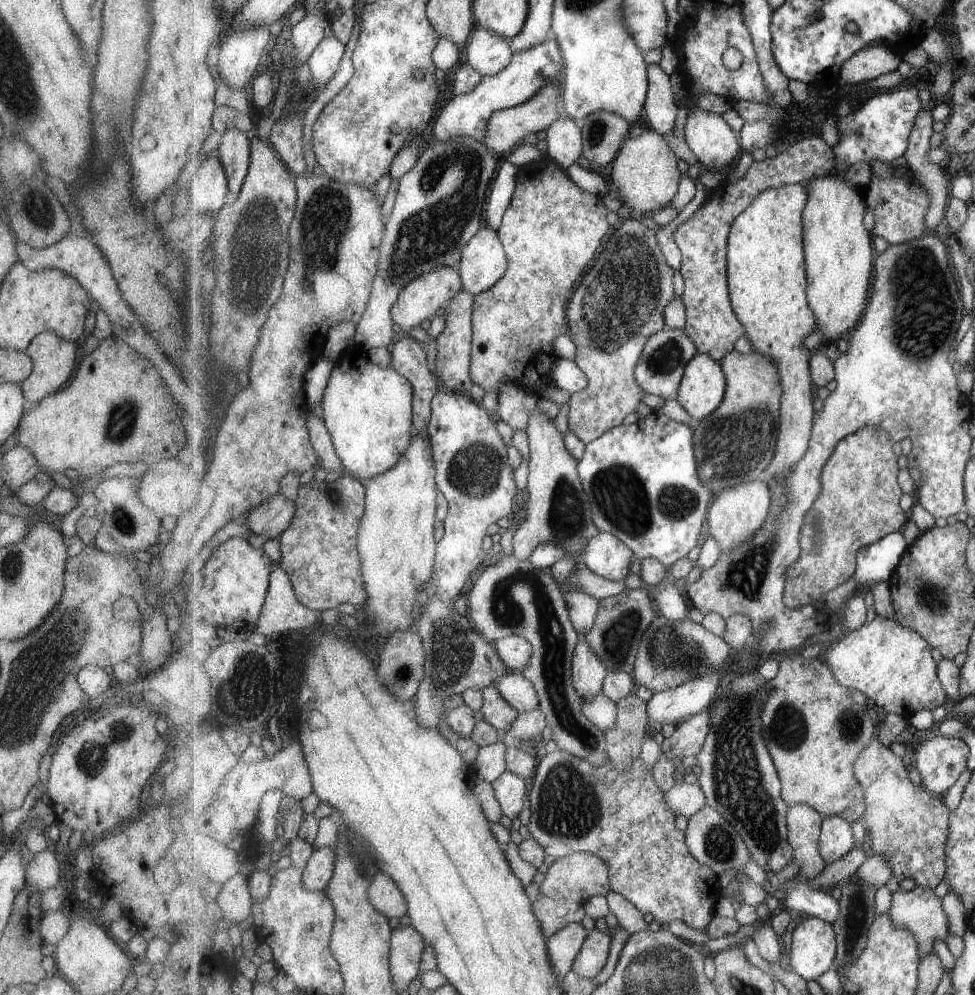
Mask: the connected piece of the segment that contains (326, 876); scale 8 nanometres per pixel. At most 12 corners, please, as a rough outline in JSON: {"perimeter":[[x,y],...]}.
{"perimeter":[[334,847],[315,848],[304,872],[308,891],[324,891],[335,872]]}

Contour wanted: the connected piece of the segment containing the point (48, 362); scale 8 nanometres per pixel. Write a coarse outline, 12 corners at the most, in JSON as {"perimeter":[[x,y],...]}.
{"perimeter":[[45,331],[24,353],[32,371],[18,385],[35,404],[73,372],[75,343]]}

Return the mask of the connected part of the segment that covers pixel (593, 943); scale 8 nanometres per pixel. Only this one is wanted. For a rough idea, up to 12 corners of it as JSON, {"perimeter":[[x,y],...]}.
{"perimeter":[[591,930],[572,970],[584,979],[607,964],[614,930]]}

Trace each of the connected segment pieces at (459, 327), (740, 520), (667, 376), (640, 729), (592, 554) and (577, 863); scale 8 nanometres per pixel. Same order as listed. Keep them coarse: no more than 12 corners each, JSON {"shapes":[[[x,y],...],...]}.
{"shapes":[[[464,288],[444,308],[436,376],[451,392],[472,381],[474,294]],[[767,481],[715,495],[709,531],[732,549],[753,538],[772,507]],[[666,326],[636,366],[647,394],[677,399],[698,353],[685,329]],[[629,695],[608,731],[609,760],[631,766],[649,737],[647,701]],[[601,531],[581,558],[598,575],[627,578],[636,554]],[[587,851],[556,859],[540,894],[581,906],[612,890],[610,866]]]}

